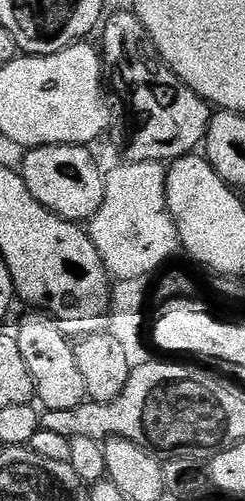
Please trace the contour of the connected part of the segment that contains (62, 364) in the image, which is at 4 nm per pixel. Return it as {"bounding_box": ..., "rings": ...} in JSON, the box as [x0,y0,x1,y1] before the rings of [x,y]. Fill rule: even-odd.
{"bounding_box":[17,309,87,411],"rings":[[[39,309],[30,313],[32,315],[27,315],[20,321],[17,334],[21,357],[25,357],[25,365],[33,377],[35,399],[43,402],[42,406],[48,411],[80,407],[87,399],[85,377],[81,377],[81,369],[77,369],[72,340],[69,341],[63,336],[64,324]]]}

